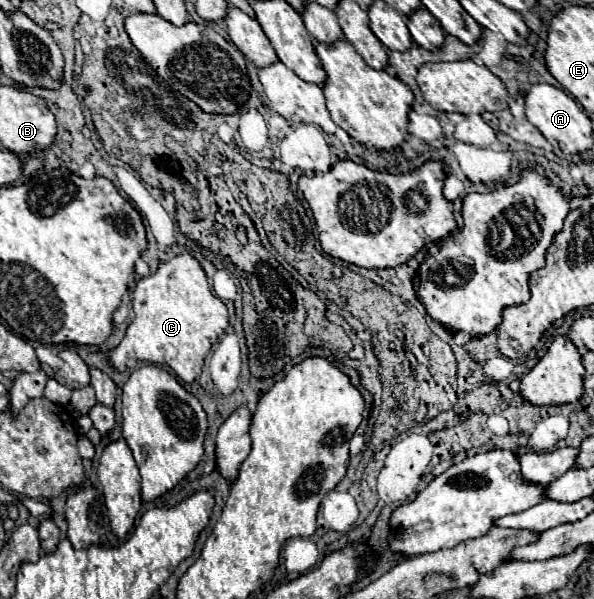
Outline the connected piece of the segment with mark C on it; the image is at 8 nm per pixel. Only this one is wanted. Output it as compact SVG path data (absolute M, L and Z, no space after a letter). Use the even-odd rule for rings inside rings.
M189 252L161 262L155 274L137 282L133 310L135 318L123 342L111 350L111 364L117 370L125 370L129 358L139 358L157 366L169 366L183 382L193 382L201 374L207 352L229 326L227 306L213 294L205 270Z

